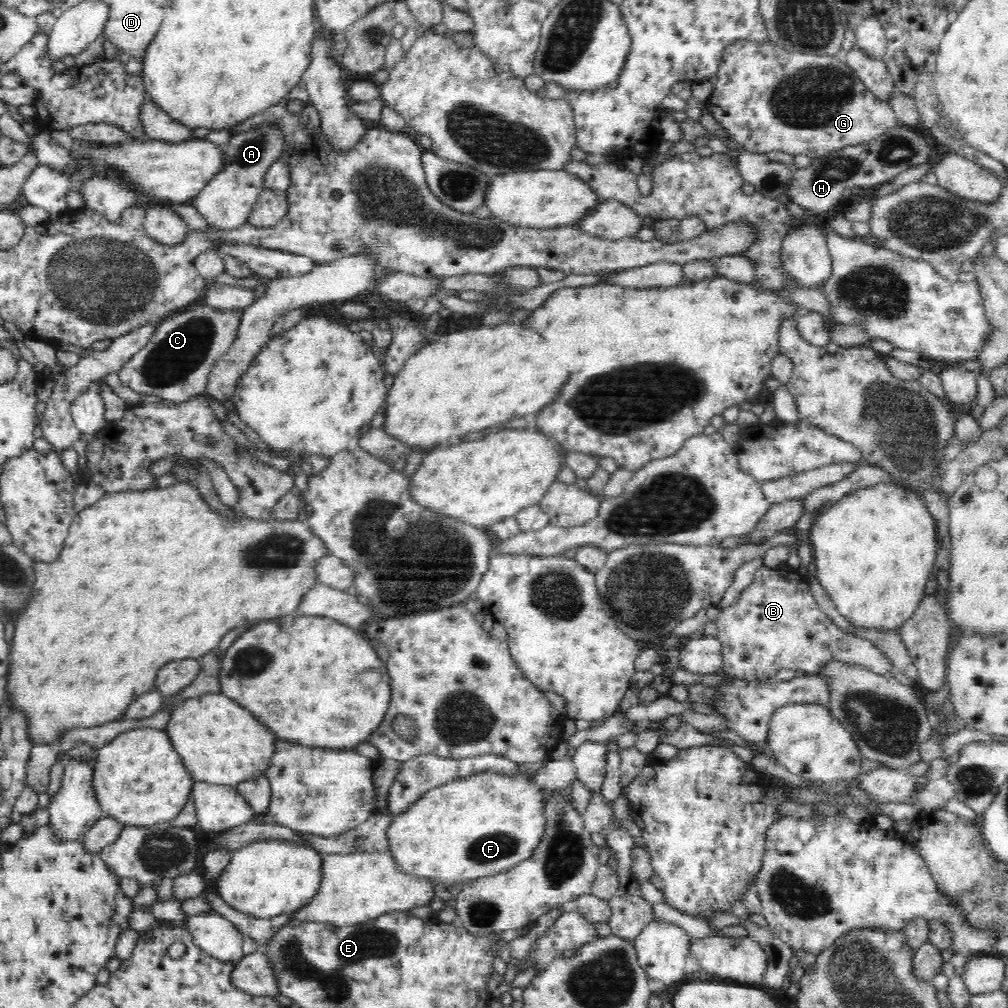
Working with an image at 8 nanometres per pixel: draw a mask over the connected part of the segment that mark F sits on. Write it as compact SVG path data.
M484 772L428 790L410 808L394 815L386 830L388 847L396 868L404 873L426 877L430 883L447 890L456 890L462 884L480 877L504 873L515 864L532 857L534 849L543 840L545 791L532 778L508 777Z

